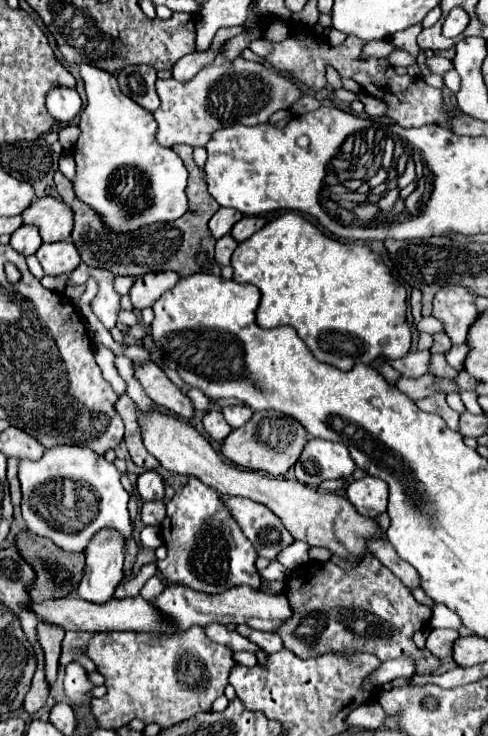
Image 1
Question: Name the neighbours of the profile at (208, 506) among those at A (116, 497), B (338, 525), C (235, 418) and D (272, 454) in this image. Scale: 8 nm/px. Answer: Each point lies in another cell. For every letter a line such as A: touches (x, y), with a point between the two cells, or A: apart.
A: apart
B: touches (203, 483)
C: apart
D: apart

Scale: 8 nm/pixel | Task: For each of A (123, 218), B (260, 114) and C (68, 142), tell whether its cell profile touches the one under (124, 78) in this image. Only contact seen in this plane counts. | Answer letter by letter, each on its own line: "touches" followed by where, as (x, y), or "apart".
A: touches (132, 98)
B: touches (157, 96)
C: apart

